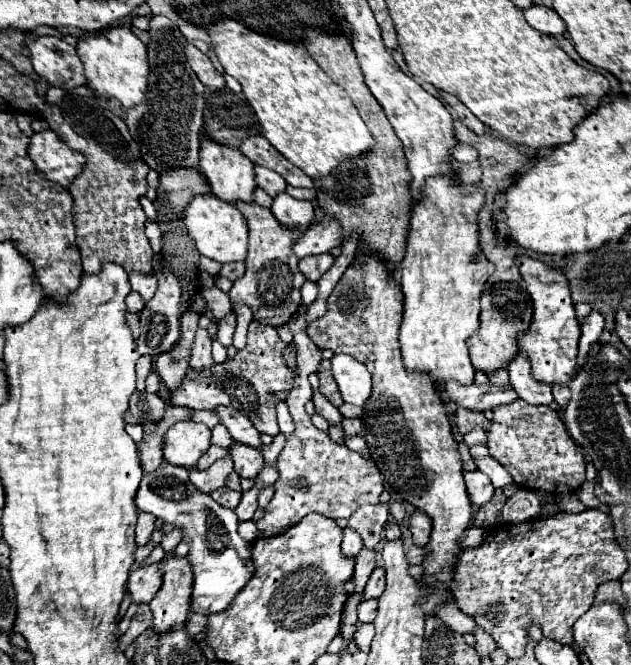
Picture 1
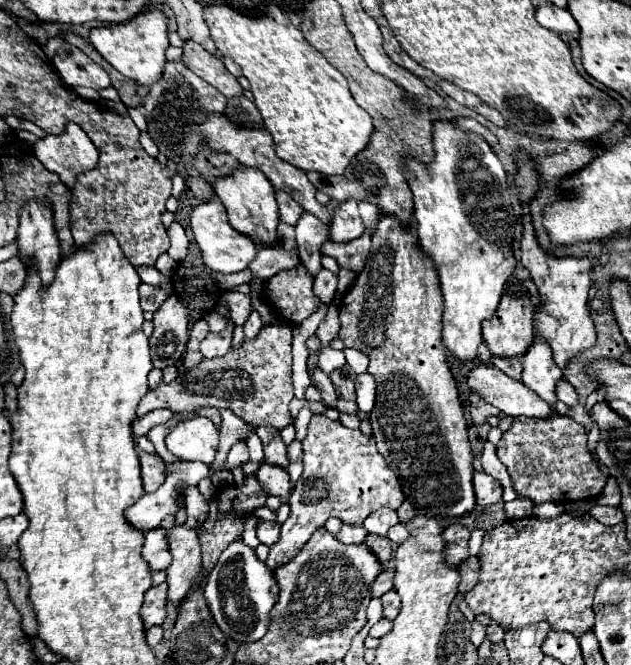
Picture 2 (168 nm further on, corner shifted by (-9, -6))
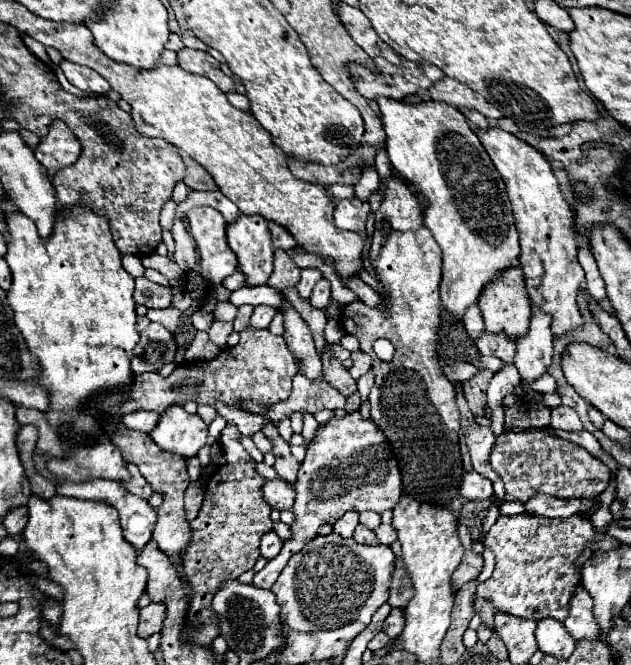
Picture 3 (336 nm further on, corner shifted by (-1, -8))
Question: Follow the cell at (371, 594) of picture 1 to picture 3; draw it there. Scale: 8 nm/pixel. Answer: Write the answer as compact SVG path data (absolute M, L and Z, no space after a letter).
M393 609L391 615L389 615L389 619L385 619L385 627L383 627L383 631L385 631L391 639L395 639L395 637L401 635L403 627L405 627L403 611L401 611L401 609Z

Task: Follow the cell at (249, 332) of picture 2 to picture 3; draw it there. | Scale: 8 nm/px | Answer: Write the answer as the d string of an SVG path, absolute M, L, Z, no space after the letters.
M259 305L255 307L253 315L251 315L251 327L257 327L257 329L265 329L269 327L269 323L273 321L273 317L279 313L277 307L269 307L269 305Z

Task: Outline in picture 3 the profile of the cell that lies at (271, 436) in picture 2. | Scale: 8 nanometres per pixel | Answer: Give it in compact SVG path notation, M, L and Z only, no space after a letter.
M267 423L267 425L263 427L263 433L275 443L275 447L273 447L273 453L277 455L277 461L275 461L275 465L273 465L275 471L279 473L281 479L285 479L285 481L289 481L289 483L295 483L301 463L291 455L289 445L283 441L283 437L279 435L279 431L277 431L277 427L275 427L273 423Z

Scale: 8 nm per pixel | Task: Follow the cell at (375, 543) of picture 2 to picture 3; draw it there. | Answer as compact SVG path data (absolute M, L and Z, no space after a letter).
M359 525L359 527L355 529L353 539L355 539L357 543L363 543L363 545L377 545L377 543L379 543L377 537L373 535L373 531L371 531L369 527L365 527L365 525Z

